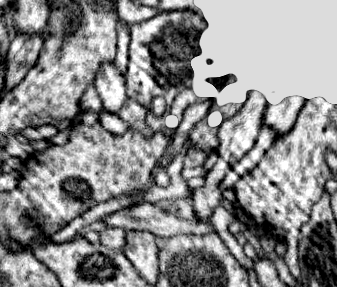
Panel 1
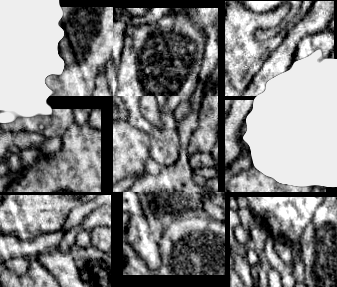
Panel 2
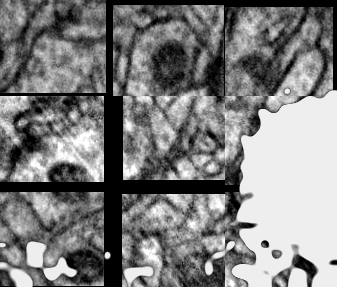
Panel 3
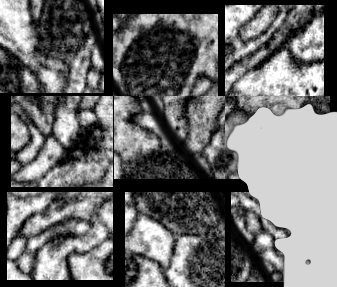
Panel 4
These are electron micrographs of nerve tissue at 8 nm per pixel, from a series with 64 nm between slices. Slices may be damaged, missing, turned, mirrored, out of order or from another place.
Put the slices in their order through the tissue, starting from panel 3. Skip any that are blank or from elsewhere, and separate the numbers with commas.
3, 1, 2, 4

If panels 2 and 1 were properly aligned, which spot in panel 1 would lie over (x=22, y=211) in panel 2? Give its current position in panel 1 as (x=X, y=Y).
(x=26, y=208)

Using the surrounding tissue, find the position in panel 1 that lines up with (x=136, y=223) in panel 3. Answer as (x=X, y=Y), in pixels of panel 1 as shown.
(x=128, y=222)

